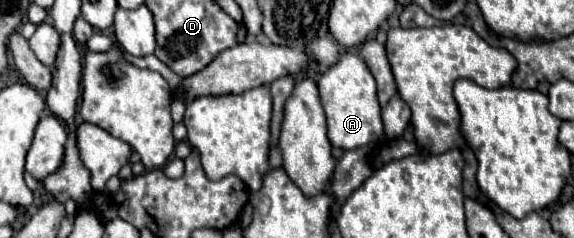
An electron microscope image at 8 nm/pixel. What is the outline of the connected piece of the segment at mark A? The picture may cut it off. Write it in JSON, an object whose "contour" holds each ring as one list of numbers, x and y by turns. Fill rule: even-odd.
{"contour":[[345,53,331,69,323,73,317,83,319,99,327,115,327,135,333,147,339,149,359,149,383,139,383,123,381,123,381,107,377,101,375,79,369,73,363,59,357,55]]}

